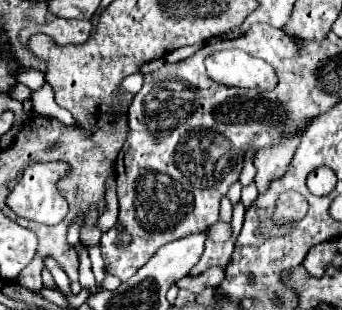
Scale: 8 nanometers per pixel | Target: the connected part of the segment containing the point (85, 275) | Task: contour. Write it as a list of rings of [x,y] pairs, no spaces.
[[[82,243],[76,245],[76,251],[78,251],[78,259],[80,259],[80,285],[88,287],[90,293],[94,293],[94,275],[92,275],[88,251],[86,251],[86,247]]]

